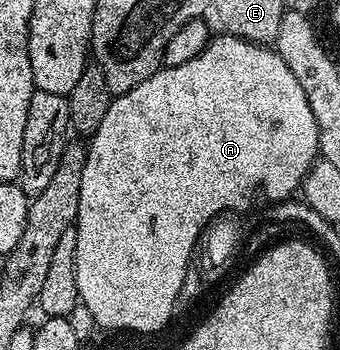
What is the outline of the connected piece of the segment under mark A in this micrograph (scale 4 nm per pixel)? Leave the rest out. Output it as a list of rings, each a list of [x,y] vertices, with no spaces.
[[[228,34],[214,35],[205,49],[191,62],[174,68],[162,67],[151,78],[139,82],[129,92],[110,99],[109,109],[103,122],[91,136],[87,144],[88,156],[82,172],[82,189],[79,193],[79,208],[75,227],[77,230],[77,294],[80,303],[91,310],[95,322],[102,329],[122,328],[125,332],[147,332],[154,334],[158,325],[166,325],[174,319],[173,307],[178,307],[177,284],[180,283],[179,270],[182,268],[187,250],[192,245],[193,235],[198,230],[210,227],[220,212],[245,212],[253,200],[280,202],[290,199],[305,181],[305,175],[313,167],[319,156],[317,123],[315,114],[299,86],[299,78],[283,62],[283,58],[269,46],[252,44]]]

